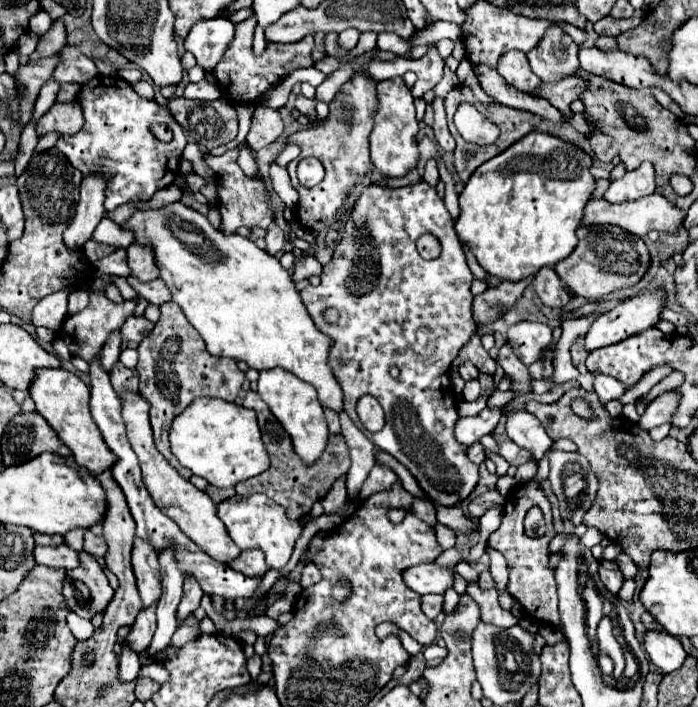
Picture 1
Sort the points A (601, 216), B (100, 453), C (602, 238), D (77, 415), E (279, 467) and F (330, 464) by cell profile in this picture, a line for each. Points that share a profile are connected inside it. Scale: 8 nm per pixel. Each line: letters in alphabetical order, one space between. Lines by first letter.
A
B D
C
E F

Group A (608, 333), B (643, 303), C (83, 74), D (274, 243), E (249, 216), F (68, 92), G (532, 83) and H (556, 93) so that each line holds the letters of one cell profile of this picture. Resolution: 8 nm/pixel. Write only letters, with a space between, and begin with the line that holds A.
A B
C
D
E
F
G
H

